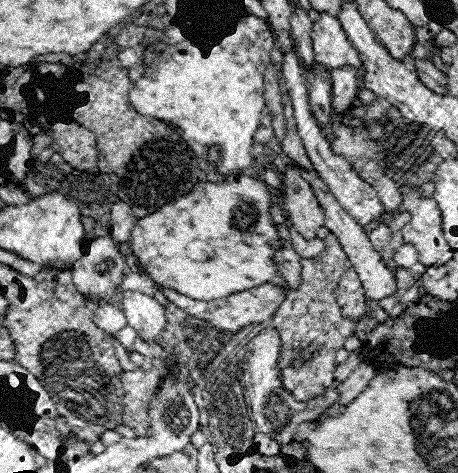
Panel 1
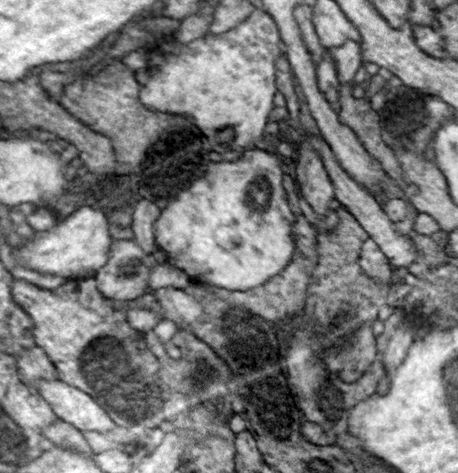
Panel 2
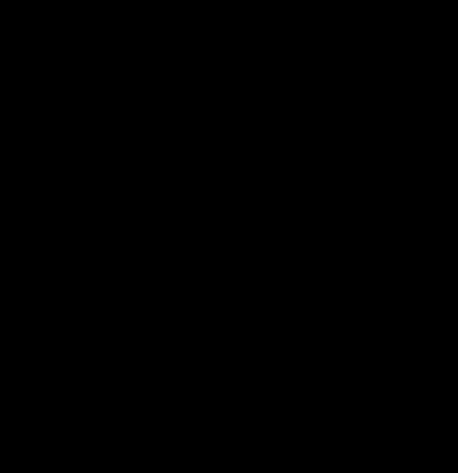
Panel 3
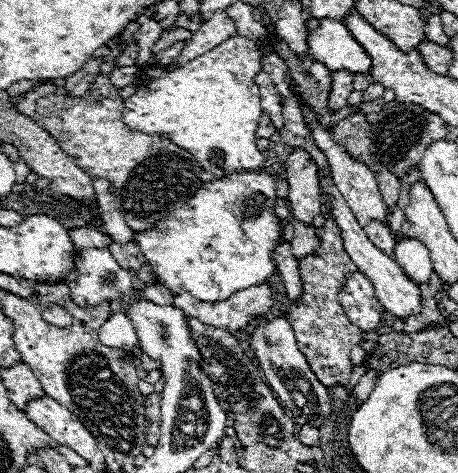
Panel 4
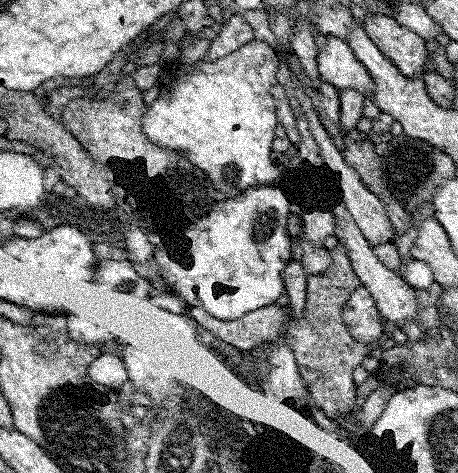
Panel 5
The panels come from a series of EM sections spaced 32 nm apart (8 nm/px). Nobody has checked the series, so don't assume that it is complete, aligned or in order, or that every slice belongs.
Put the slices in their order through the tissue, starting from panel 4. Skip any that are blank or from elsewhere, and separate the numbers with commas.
4, 5, 1, 2

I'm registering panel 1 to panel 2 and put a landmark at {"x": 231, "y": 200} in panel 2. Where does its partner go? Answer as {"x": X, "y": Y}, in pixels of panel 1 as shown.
{"x": 213, "y": 220}

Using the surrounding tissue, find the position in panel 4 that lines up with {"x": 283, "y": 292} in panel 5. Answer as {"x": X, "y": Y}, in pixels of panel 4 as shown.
{"x": 274, "y": 270}

